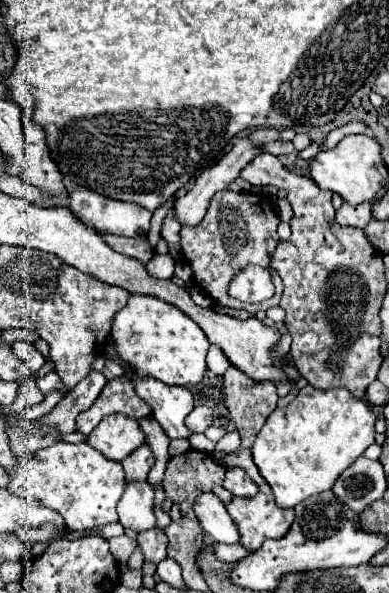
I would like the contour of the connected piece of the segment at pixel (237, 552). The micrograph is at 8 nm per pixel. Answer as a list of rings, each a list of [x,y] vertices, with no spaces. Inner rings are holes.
[[[217,543],[217,545],[215,545],[215,555],[217,555],[221,561],[231,561],[231,563],[235,563],[235,561],[241,561],[241,557],[247,557],[247,553],[253,553],[253,551],[243,549],[239,543],[235,543],[235,545],[221,545],[221,543]]]

